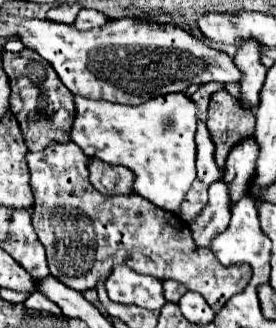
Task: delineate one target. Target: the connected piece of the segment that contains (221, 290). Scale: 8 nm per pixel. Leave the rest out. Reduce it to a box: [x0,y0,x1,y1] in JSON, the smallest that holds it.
[25,144,249,312]

